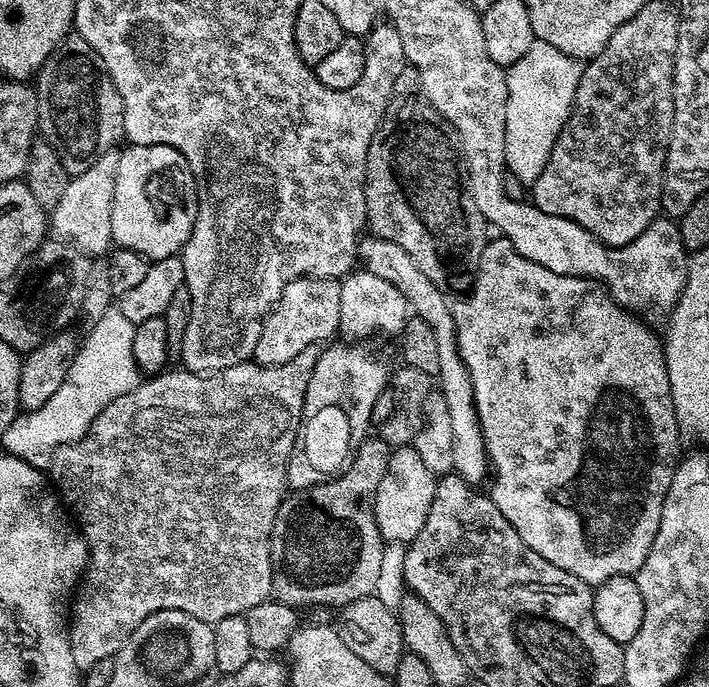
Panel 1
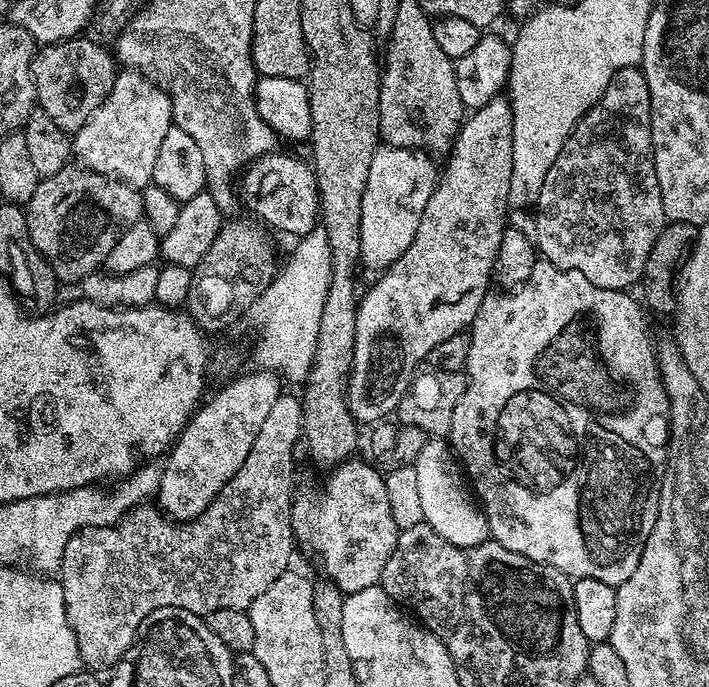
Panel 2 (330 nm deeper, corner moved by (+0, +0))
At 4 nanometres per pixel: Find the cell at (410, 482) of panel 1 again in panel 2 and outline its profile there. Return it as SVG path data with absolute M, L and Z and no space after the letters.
M349 458L331 469L328 481L321 488L308 484L305 488L297 487L292 497L292 534L297 545L312 547L320 564L324 567L323 575L339 586L347 594L366 590L366 586L380 583L380 575L386 566L390 554L394 554L400 528L390 514L390 497L386 495L386 482L382 472L371 468L364 460Z

